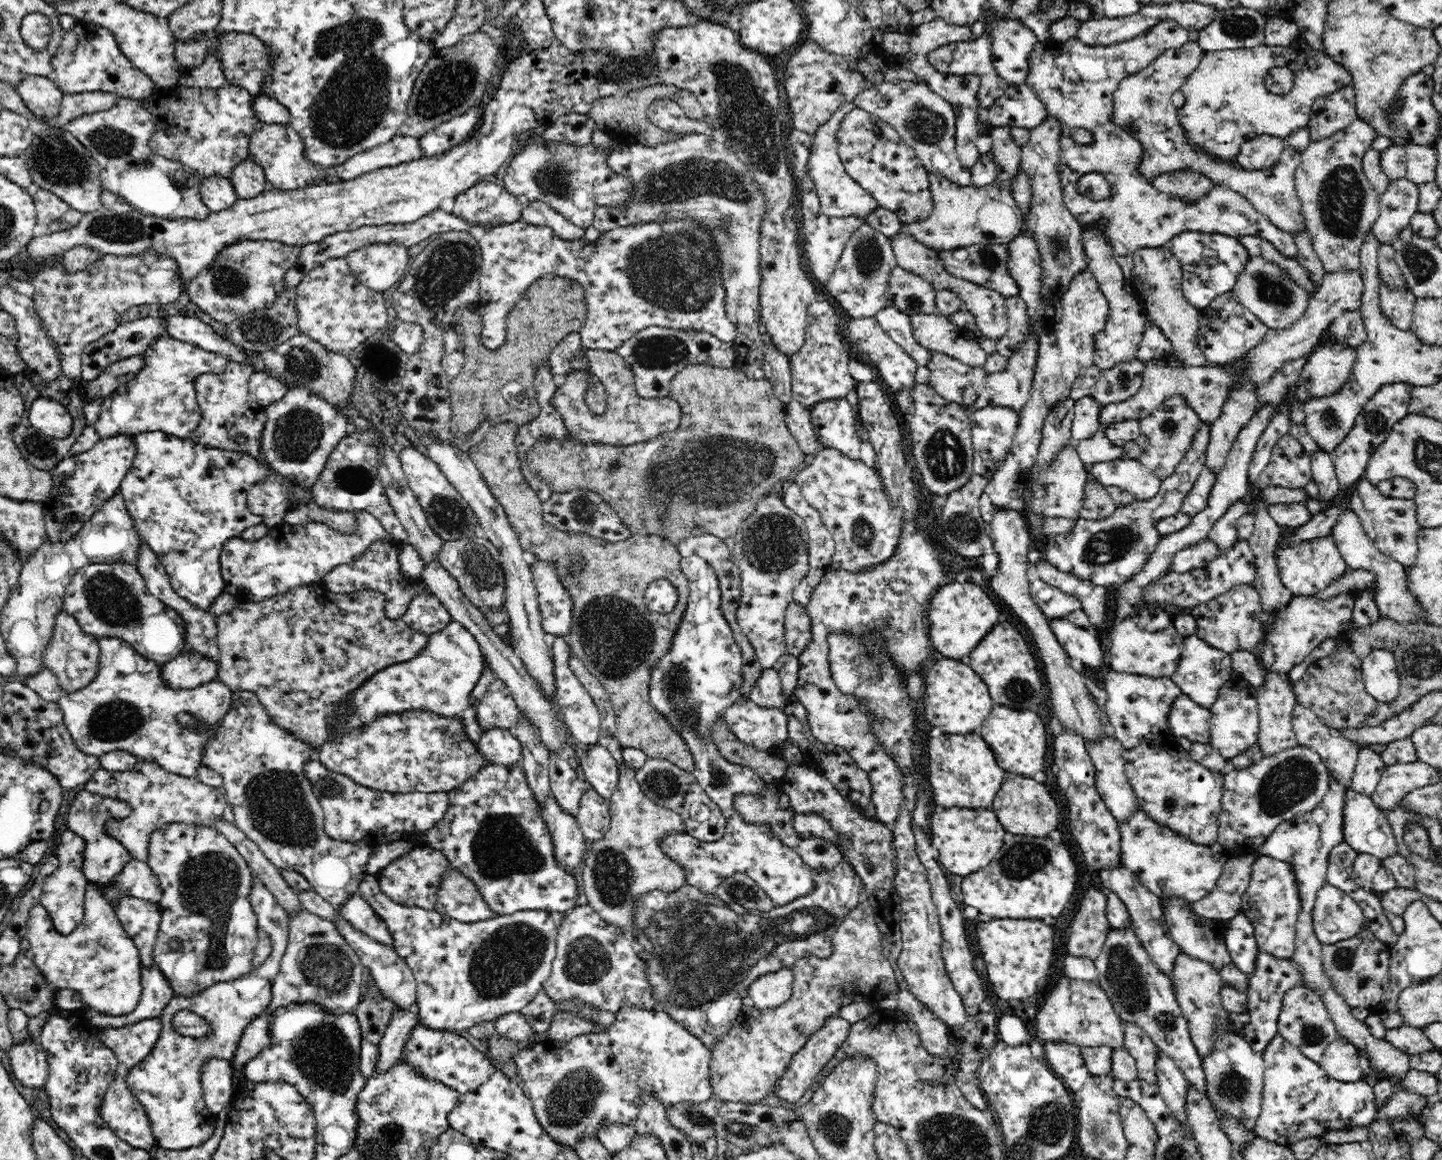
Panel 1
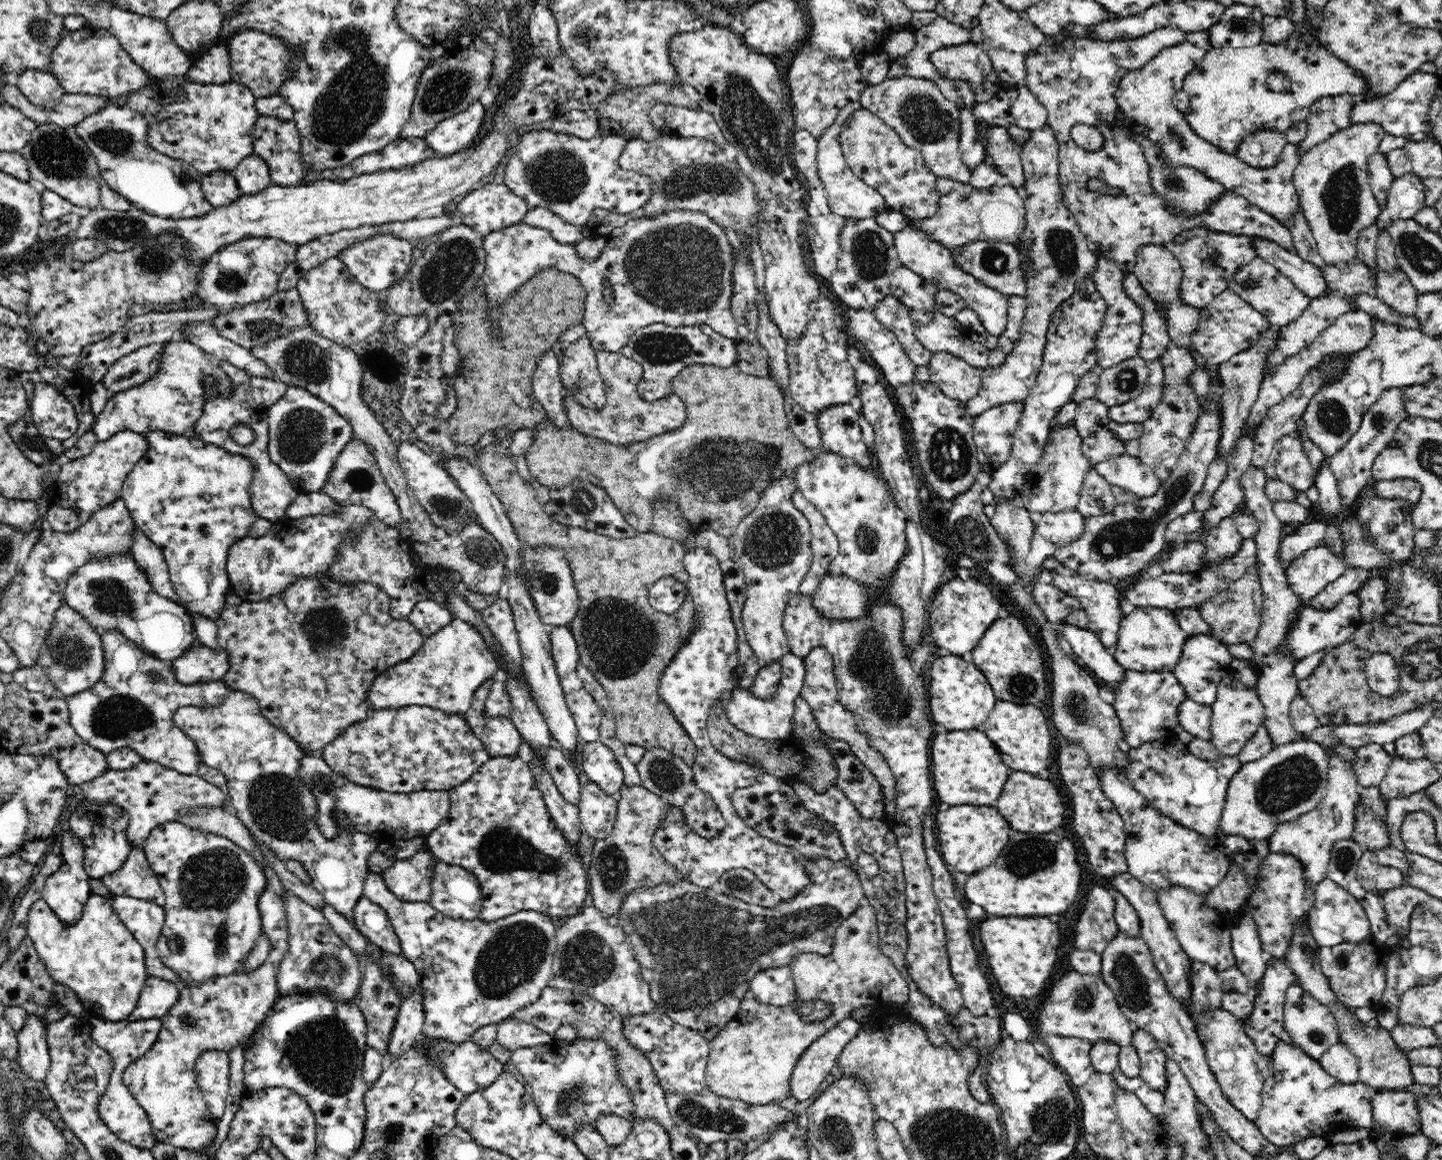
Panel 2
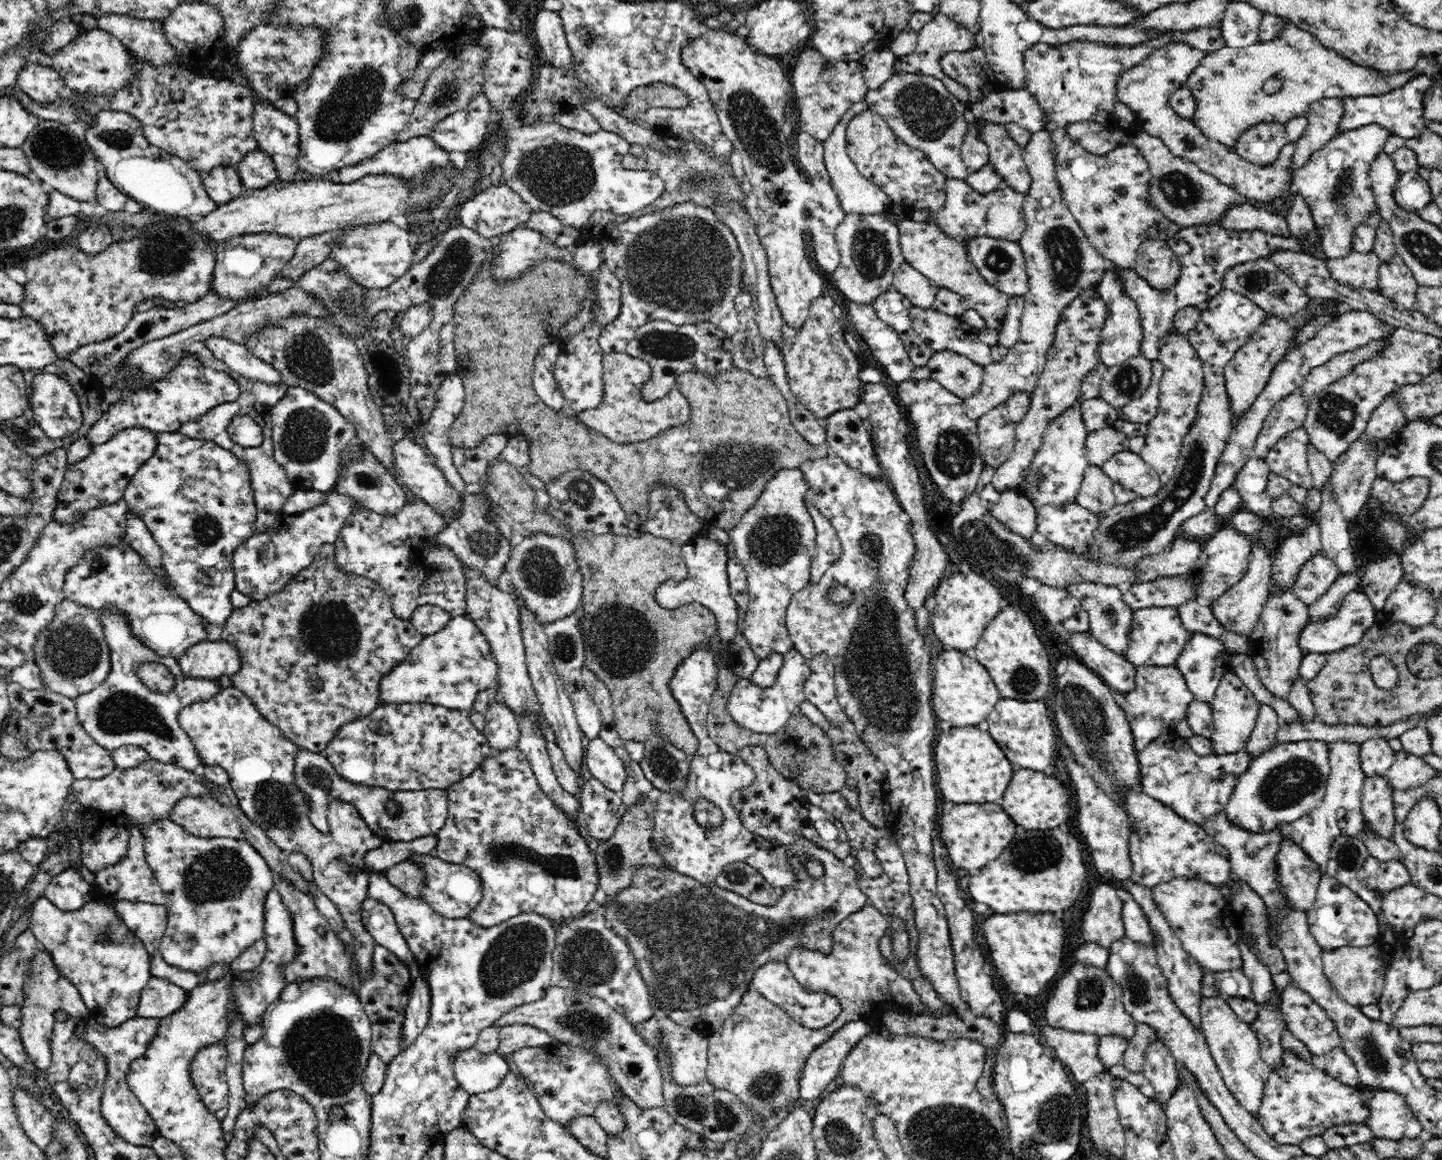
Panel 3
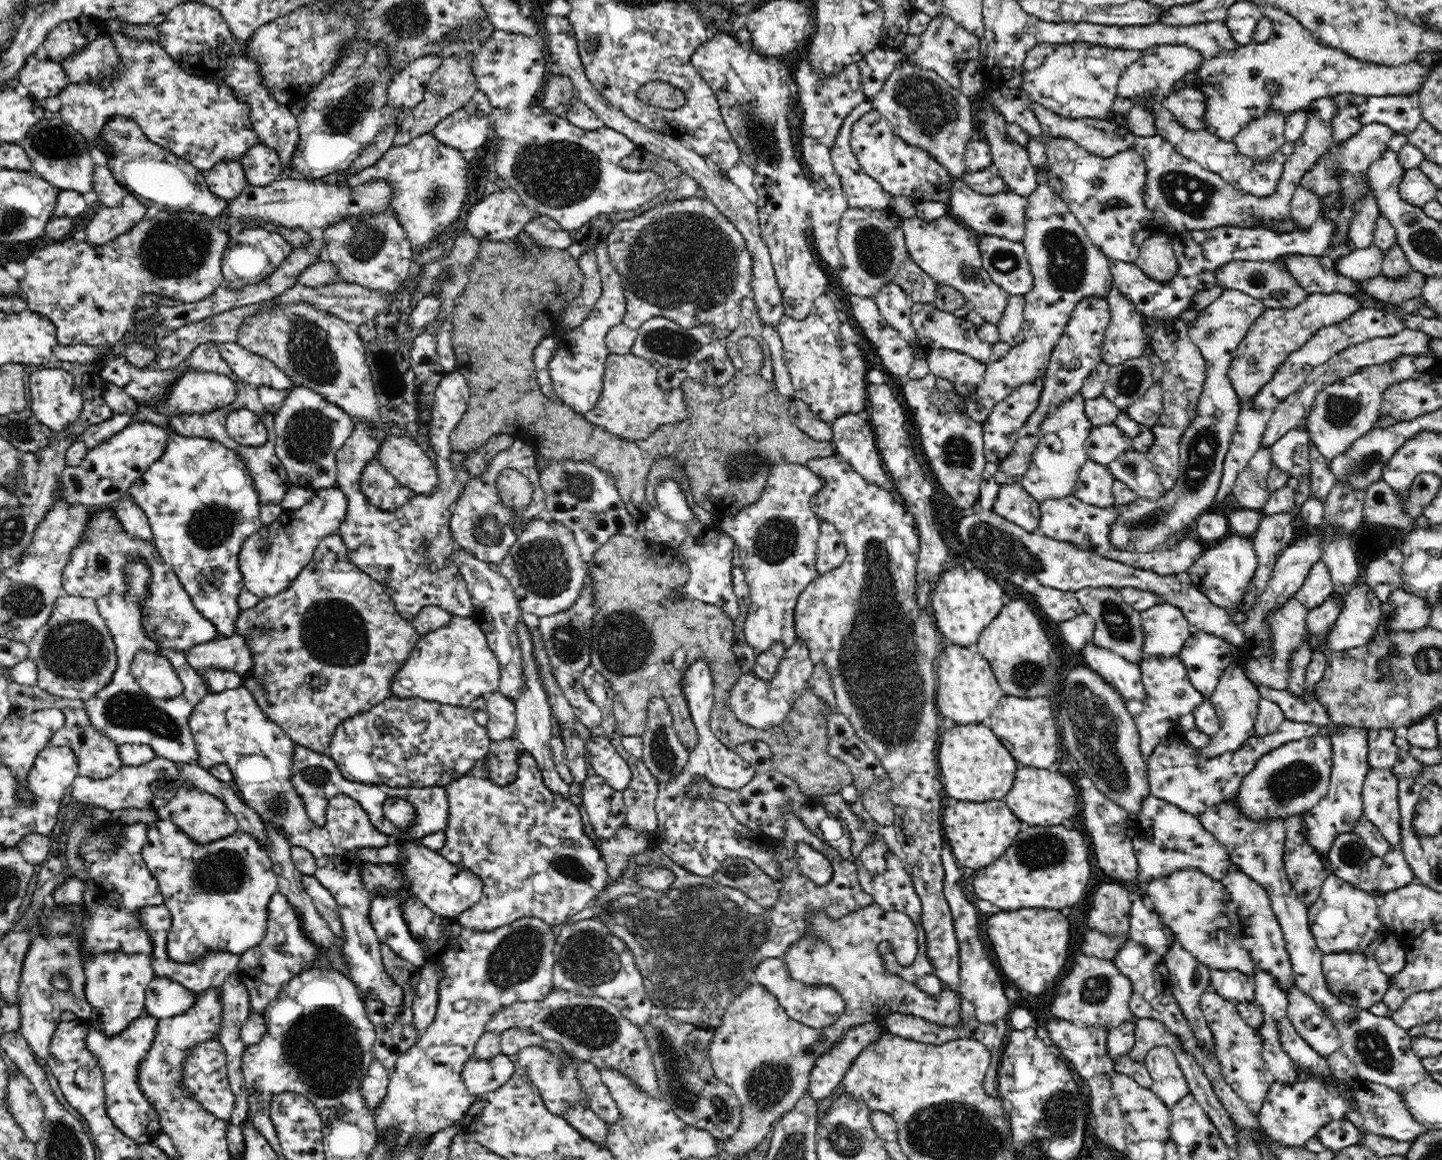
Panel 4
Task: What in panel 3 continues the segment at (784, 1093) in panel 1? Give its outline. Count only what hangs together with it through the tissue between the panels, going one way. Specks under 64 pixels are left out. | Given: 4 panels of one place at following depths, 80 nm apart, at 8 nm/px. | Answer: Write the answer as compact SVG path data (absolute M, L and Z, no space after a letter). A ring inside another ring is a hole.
M865 1021L848 1023L836 1031L828 1042L816 1048L802 1070L799 1097L802 1100L818 1098L826 1085L839 1074L855 1044L870 1034L872 1029L876 1027Z

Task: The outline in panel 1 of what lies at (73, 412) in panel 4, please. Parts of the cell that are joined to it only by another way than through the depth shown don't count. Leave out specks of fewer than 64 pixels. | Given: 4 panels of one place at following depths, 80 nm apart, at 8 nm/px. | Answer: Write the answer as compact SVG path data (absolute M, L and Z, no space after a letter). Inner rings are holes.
M49 397L36 398L30 405L29 424L40 432L56 439L70 436L72 417L66 407Z

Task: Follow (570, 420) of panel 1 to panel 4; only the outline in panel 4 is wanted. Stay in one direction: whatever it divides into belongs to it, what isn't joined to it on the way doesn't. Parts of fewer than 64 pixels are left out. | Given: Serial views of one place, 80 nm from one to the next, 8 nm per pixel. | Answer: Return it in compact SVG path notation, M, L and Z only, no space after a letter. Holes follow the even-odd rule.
M609 354L603 376L603 392L585 419L624 440L642 440L666 424L684 420L684 392L660 389L658 371L644 358L628 354Z

